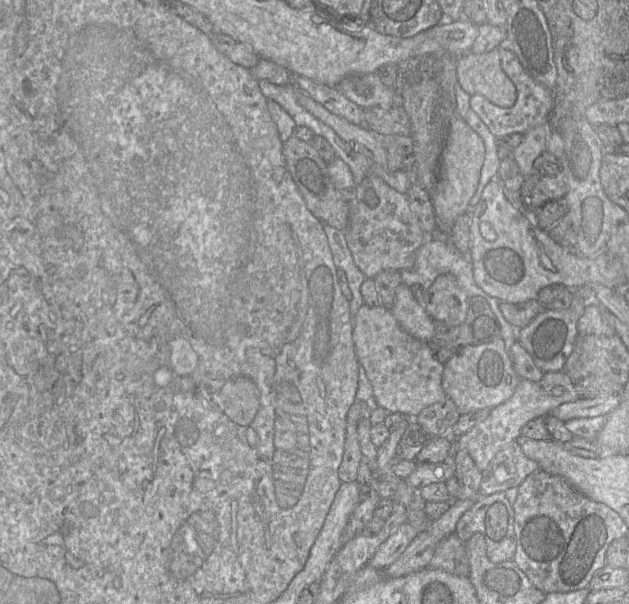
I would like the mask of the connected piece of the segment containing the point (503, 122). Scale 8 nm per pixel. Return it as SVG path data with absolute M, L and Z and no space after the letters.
M506 44L496 49L499 49L503 71L516 87L516 102L512 107L503 108L492 103L486 97L475 94L470 98L471 109L478 114L492 134L494 134L497 138L512 133L525 134L528 130L538 125L548 123L548 116L553 108L553 91L534 80L525 71L518 57Z

